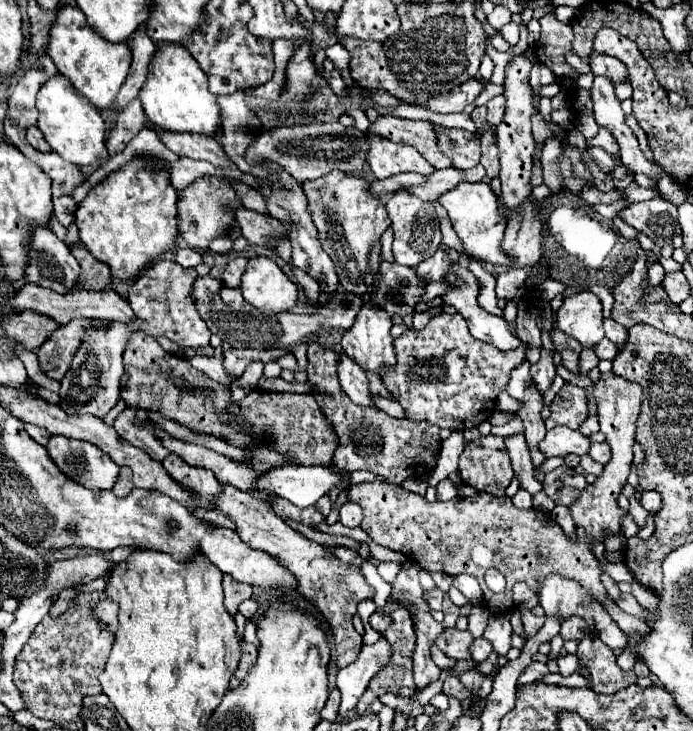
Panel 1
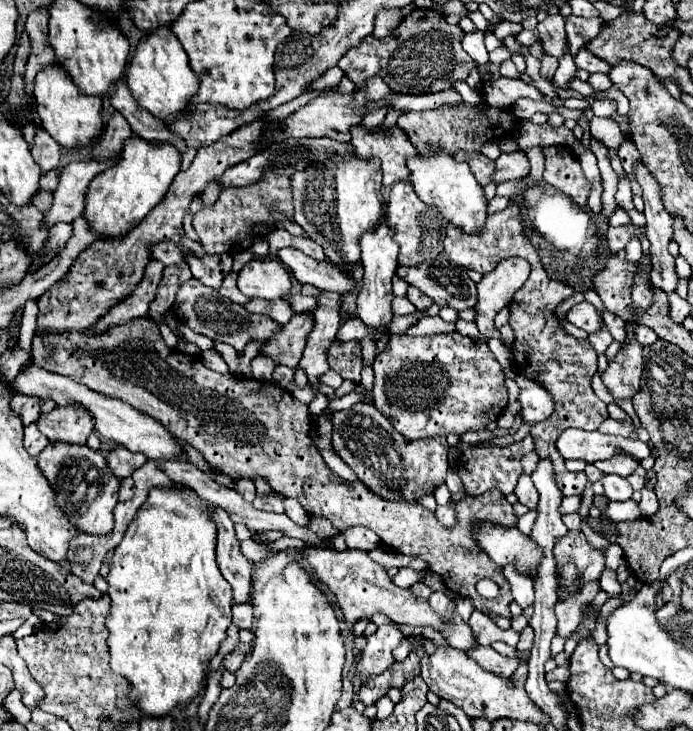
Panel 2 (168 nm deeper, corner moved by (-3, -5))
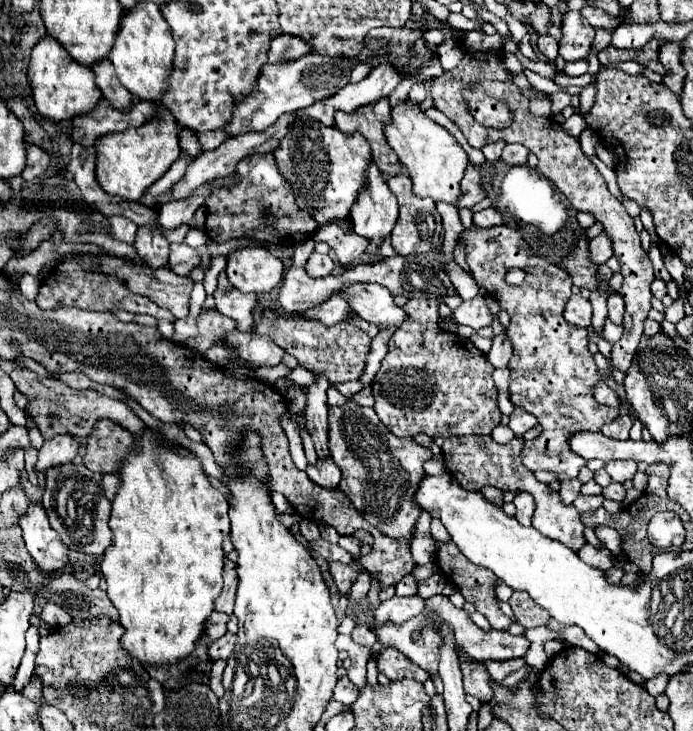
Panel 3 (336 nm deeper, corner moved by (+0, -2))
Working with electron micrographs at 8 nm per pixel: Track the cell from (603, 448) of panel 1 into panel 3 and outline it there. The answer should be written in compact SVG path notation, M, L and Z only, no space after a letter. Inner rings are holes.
M610 461L604 467L608 471L608 475L612 477L612 481L616 483L624 483L628 479L634 477L636 473L636 463L634 461Z

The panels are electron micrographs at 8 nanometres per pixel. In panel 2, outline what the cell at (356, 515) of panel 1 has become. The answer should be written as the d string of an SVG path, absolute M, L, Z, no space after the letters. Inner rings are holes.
M351 526L349 530L343 532L343 536L345 536L345 542L349 548L359 548L359 550L369 552L379 546L377 534L365 526Z

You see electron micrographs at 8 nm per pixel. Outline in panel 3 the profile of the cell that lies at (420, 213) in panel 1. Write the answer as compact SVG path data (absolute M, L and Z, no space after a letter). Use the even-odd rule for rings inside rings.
M394 175L388 179L388 185L392 193L398 197L400 203L400 217L390 233L392 247L398 255L422 255L430 253L442 243L442 217L436 211L436 205L432 199L422 199L412 193L412 183L408 175Z

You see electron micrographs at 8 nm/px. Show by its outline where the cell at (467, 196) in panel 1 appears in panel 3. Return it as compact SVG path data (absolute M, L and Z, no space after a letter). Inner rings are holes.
M410 101L392 107L390 117L392 119L390 125L384 127L384 135L388 139L388 145L400 157L402 165L406 165L408 175L414 183L414 193L418 197L430 197L432 201L456 203L456 199L462 195L460 181L468 167L468 155L460 147L456 137L436 121L426 117L420 105L414 105Z

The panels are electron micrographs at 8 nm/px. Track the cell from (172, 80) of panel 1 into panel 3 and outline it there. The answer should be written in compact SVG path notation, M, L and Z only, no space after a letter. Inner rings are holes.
M142 3L142 7L126 11L120 19L118 35L108 59L116 67L118 79L132 95L136 95L140 101L158 103L166 91L166 79L170 77L174 61L174 39L166 19L160 13L160 7L154 7L154 3Z

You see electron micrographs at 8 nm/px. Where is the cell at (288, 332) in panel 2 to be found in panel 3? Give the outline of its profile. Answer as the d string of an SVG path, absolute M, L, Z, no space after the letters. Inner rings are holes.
M334 295L334 297L330 297L326 303L318 305L316 309L306 311L304 317L318 319L318 321L328 323L328 325L346 323L346 321L352 317L352 307L346 303L346 299L344 299L342 295Z

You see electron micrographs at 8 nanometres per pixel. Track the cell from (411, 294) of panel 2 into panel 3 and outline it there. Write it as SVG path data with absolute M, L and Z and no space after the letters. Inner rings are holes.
M410 299L406 303L404 309L408 313L408 321L390 337L388 355L372 381L372 393L376 397L374 411L396 437L412 437L416 433L426 433L430 437L490 435L502 419L492 381L494 367L472 341L438 327L438 303L438 299Z

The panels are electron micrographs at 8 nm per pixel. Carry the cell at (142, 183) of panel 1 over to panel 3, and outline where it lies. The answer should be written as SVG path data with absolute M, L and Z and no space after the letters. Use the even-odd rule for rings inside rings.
M162 107L162 119L158 123L144 123L142 127L130 127L126 131L98 137L96 143L96 179L100 187L130 201L138 201L144 191L158 181L170 165L180 157L178 145L178 123L170 111Z

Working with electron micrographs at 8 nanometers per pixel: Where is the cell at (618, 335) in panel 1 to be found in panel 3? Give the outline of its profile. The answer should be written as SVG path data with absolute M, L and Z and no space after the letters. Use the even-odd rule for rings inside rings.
M612 293L608 297L608 317L612 323L622 325L622 315L624 315L624 301L618 293Z

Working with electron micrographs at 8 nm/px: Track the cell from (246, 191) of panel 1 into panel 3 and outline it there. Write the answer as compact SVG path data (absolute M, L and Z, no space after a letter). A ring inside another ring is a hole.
M314 253L312 255L312 269L306 269L312 277L328 277L334 271L334 261L328 255Z

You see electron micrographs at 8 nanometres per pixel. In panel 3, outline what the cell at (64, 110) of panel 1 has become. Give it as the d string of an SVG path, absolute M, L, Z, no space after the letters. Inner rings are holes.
M50 35L40 39L30 55L30 67L28 67L28 79L32 87L32 97L38 107L38 111L54 121L68 121L74 115L82 115L94 109L94 105L100 101L102 93L98 85L94 83L94 71L90 67L82 67L80 63L70 59L70 53Z

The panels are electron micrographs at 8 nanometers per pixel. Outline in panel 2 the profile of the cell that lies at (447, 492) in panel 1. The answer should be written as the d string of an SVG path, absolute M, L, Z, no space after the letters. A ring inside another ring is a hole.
M437 506L435 516L443 526L453 526L455 522L455 506Z

